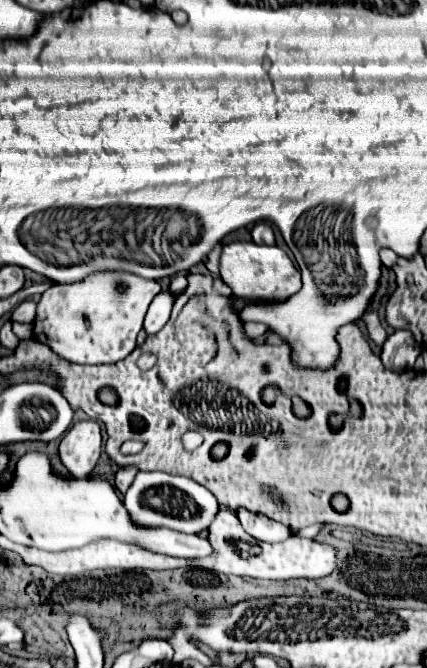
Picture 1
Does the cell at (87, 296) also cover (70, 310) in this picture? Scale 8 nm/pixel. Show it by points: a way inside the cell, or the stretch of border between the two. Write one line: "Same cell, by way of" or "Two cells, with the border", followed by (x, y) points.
Same cell, by way of (78, 302)

